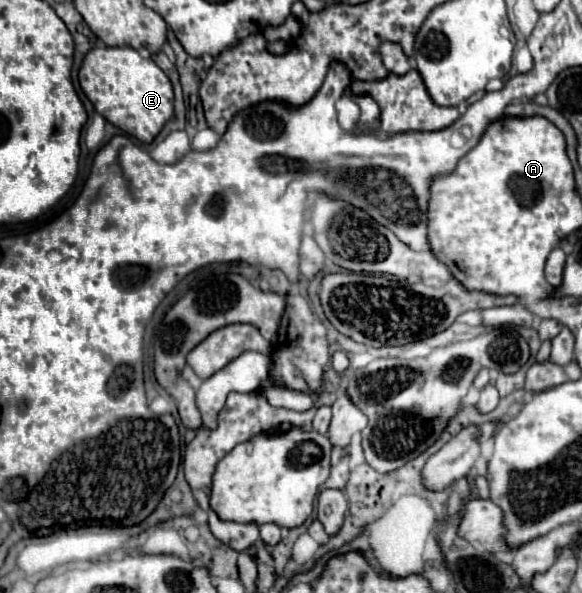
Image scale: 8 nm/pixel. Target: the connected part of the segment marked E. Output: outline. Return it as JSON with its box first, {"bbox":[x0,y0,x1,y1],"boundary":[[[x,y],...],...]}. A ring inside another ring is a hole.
{"bbox":[79,46,173,144],"boundary":[[[129,46],[93,48],[79,70],[79,84],[95,110],[113,126],[149,144],[173,116],[173,86],[167,74],[151,60]]]}

